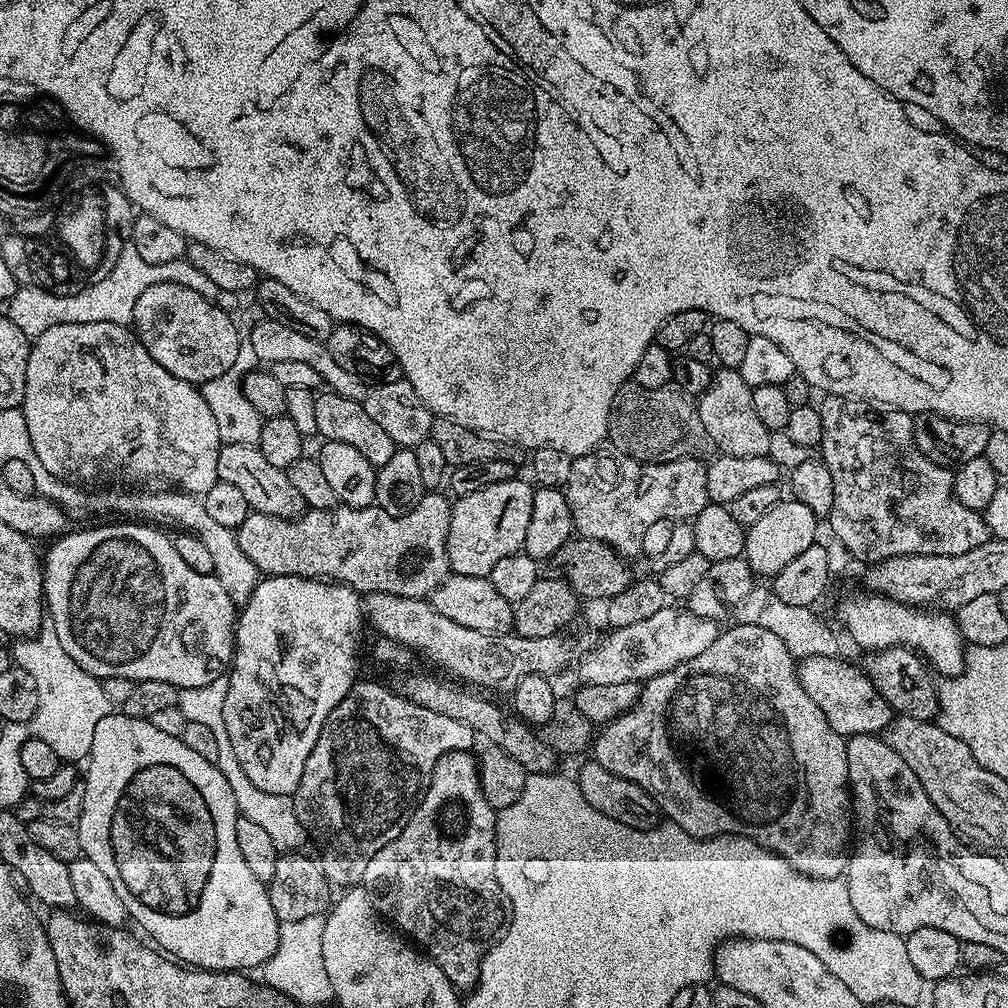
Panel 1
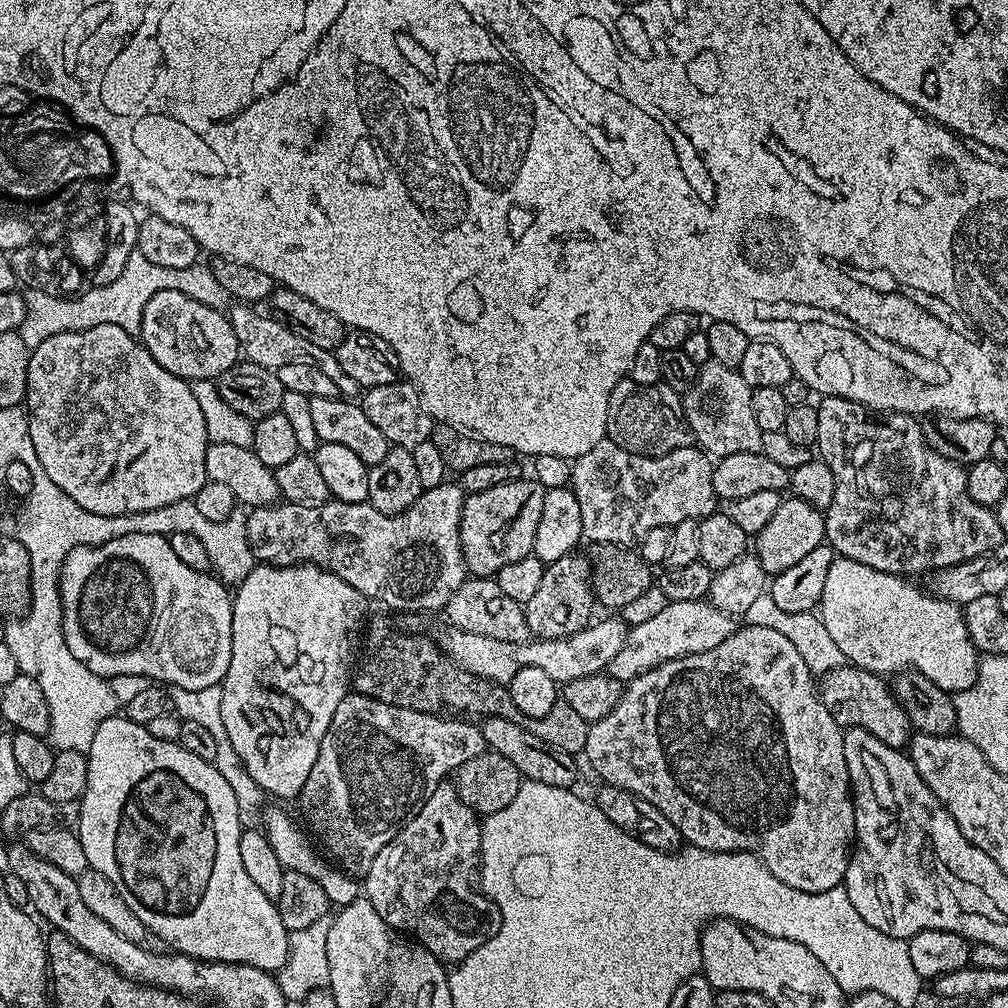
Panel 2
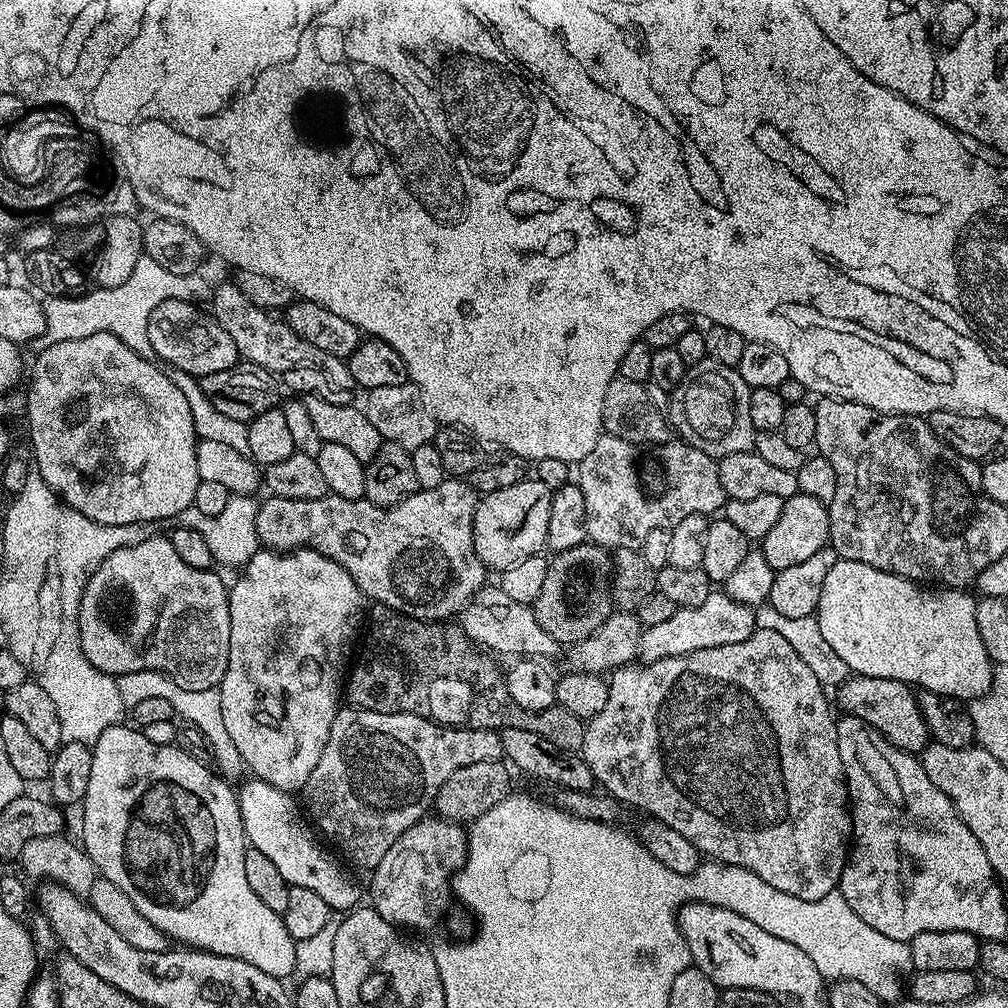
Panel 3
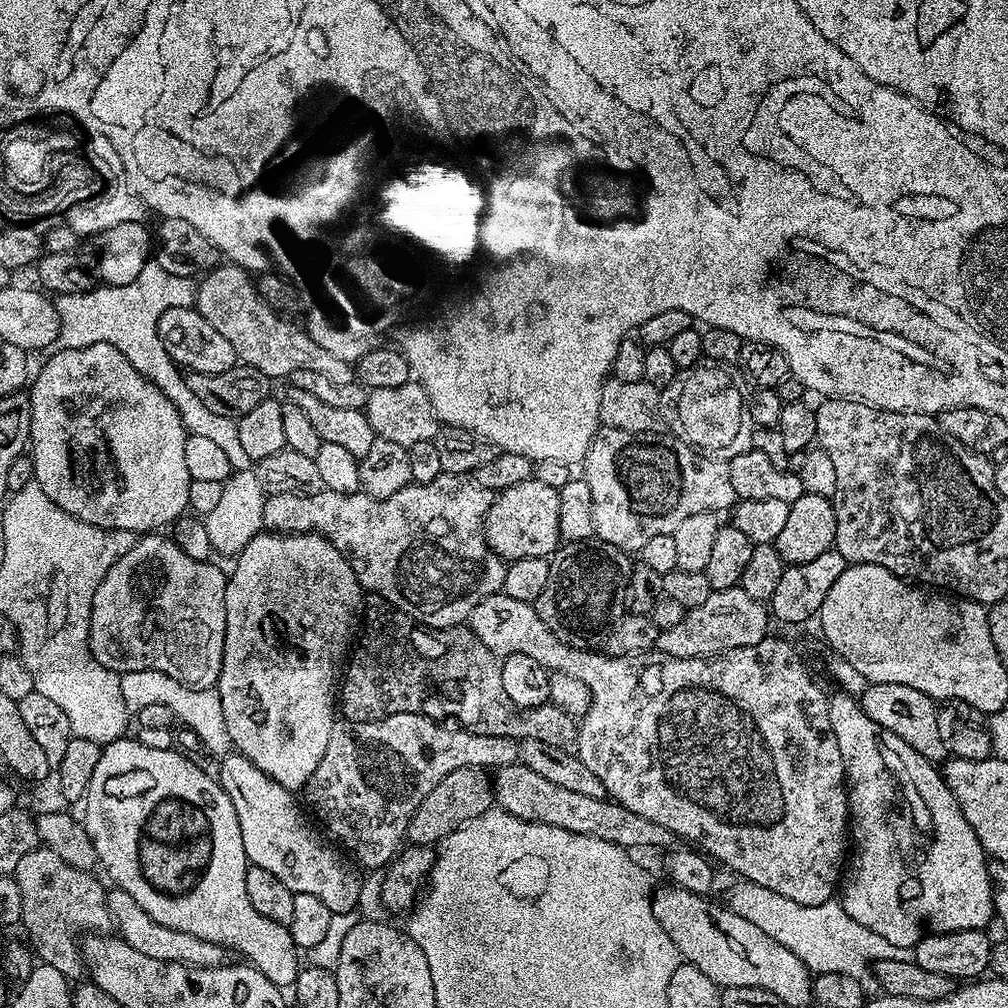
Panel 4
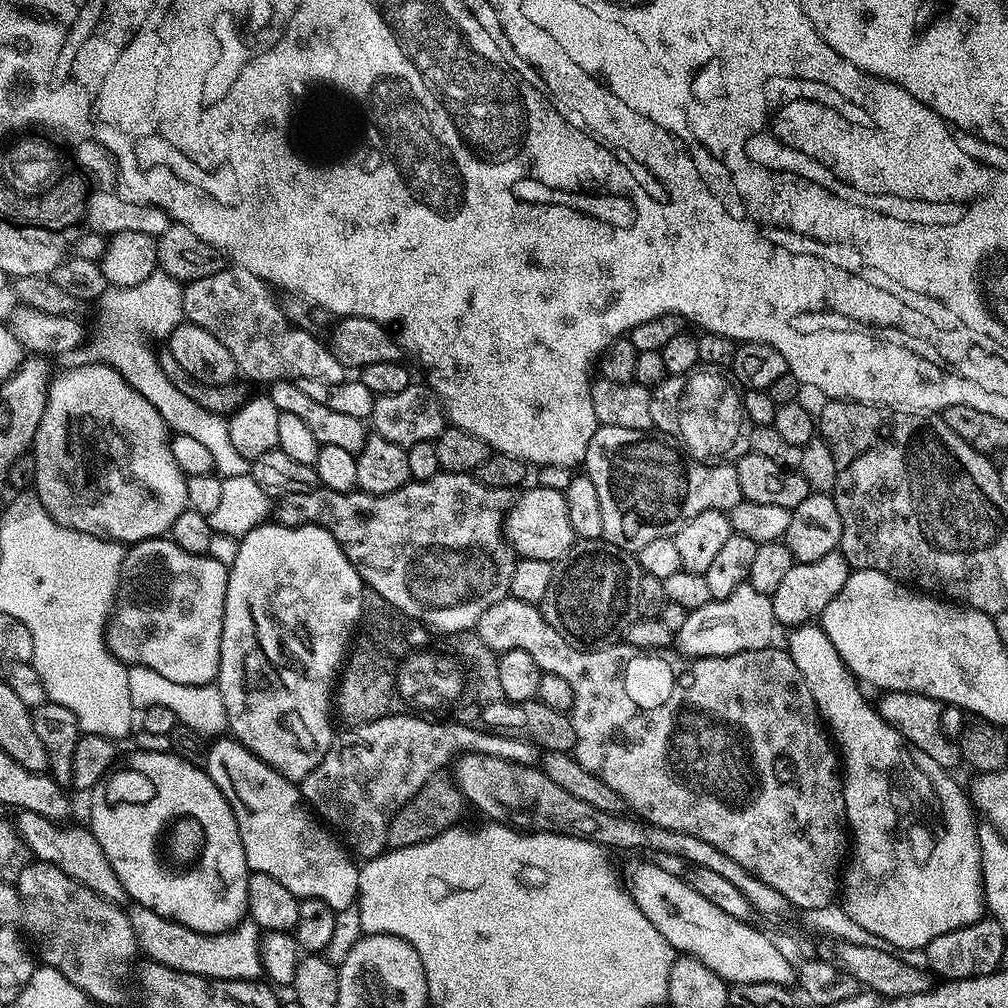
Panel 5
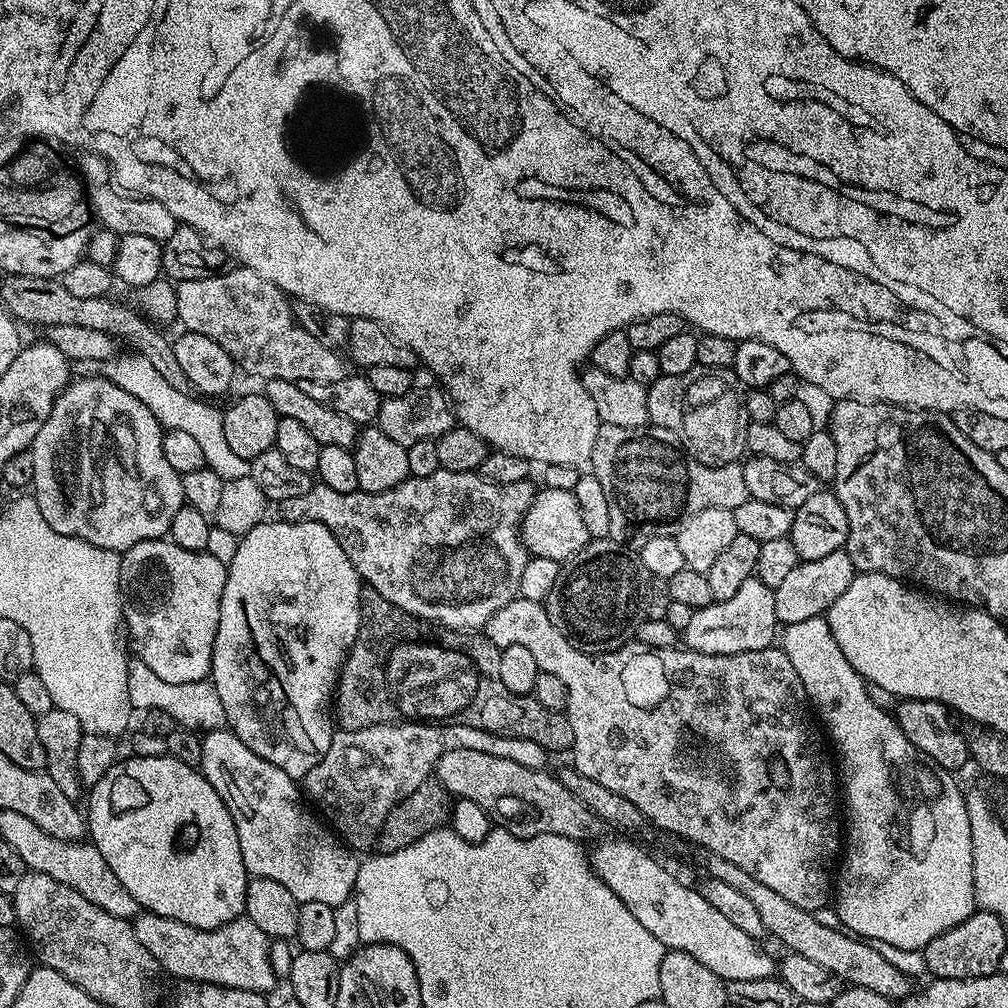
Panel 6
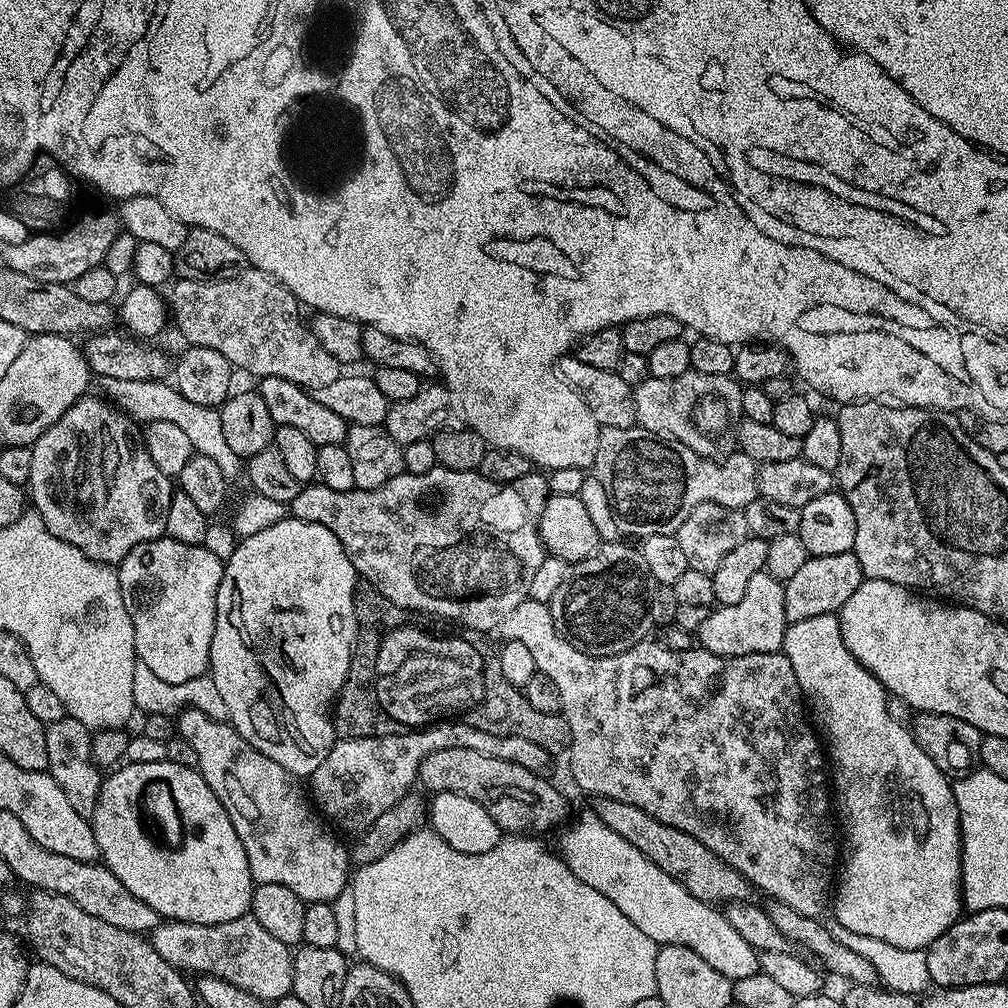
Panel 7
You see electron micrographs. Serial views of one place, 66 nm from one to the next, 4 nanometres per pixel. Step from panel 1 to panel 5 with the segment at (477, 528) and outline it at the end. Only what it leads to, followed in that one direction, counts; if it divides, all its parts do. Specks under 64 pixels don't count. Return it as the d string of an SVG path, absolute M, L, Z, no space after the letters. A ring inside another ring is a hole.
M532 486L529 492L523 492L513 499L503 520L504 539L508 541L511 551L520 558L538 558L553 562L563 560L573 551L578 540L568 521L564 494L539 486Z

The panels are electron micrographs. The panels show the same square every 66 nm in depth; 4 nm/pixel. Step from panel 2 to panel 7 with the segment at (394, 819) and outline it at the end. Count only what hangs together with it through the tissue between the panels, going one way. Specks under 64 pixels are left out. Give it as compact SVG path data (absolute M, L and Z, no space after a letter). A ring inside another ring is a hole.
M440 722L423 730L397 732L400 732L397 736L385 734L353 740L337 739L330 754L326 754L322 766L318 766L318 770L312 772L310 796L315 807L325 817L328 815L342 831L359 834L374 826L375 820L385 810L390 810L394 802L413 791L420 775L422 758L426 758L426 754L434 750L478 750L478 754L490 754L490 758L518 762L518 766L526 766L526 770L541 774L547 773L547 768L554 764L554 758L549 752L542 750L542 746L537 746L527 738L486 734L486 730L478 730L463 722Z

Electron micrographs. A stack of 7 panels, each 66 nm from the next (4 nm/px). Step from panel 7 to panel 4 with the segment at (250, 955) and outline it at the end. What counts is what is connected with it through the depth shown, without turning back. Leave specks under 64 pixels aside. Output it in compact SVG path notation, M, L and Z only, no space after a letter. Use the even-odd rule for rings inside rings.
M115 886L109 887L106 892L108 910L112 919L112 928L118 933L121 940L125 940L134 950L147 954L149 958L158 958L158 962L178 962L199 968L217 968L225 963L226 950L221 944L206 942L206 938L194 938L194 934L186 934L186 930L170 930L170 926L162 926L162 922L154 922L126 890Z

